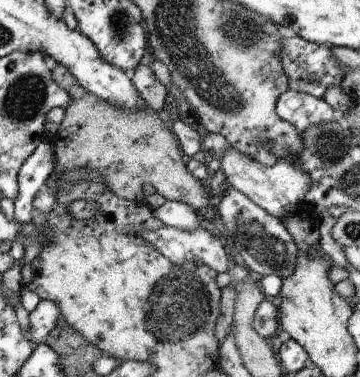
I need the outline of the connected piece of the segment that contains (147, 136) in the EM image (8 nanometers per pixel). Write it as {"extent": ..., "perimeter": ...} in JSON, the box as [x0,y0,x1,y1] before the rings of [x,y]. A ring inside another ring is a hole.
{"extent":[52,67,210,213],"perimeter":[[[57,67],[52,71],[55,83],[71,95],[71,105],[65,109],[63,123],[56,133],[55,171],[76,171],[76,169],[94,169],[108,179],[109,191],[117,197],[127,200],[141,199],[141,188],[144,183],[149,183],[154,189],[164,195],[165,201],[176,201],[190,205],[195,212],[200,213],[202,208],[210,205],[208,189],[200,180],[194,178],[187,169],[186,158],[183,156],[178,139],[160,119],[159,113],[147,105],[137,110],[136,108],[118,108],[109,102],[100,100],[95,94],[88,92],[79,85],[78,79],[66,67]]]}

